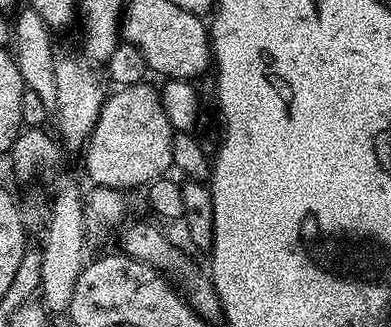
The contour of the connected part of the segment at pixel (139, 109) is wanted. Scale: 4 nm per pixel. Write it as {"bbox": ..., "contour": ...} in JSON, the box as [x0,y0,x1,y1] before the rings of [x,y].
{"bbox":[82,81,174,192],"contour":[[[142,81],[133,86],[122,86],[113,89],[105,97],[100,108],[98,124],[94,124],[92,135],[82,150],[84,170],[93,178],[96,186],[129,192],[128,190],[134,189],[135,186],[147,187],[155,178],[163,178],[173,169],[171,148],[174,131],[166,116],[166,108],[160,99],[159,89],[155,85],[148,85],[147,81]]]}

